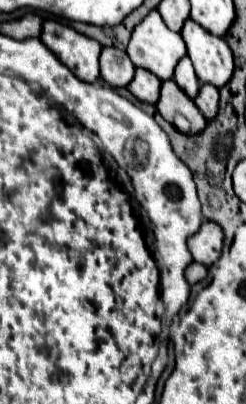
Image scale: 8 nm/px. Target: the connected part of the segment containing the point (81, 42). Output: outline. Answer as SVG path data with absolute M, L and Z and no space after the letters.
M51 19L43 21L39 39L81 81L93 83L99 77L99 53L103 47L95 39L89 39L75 29Z

